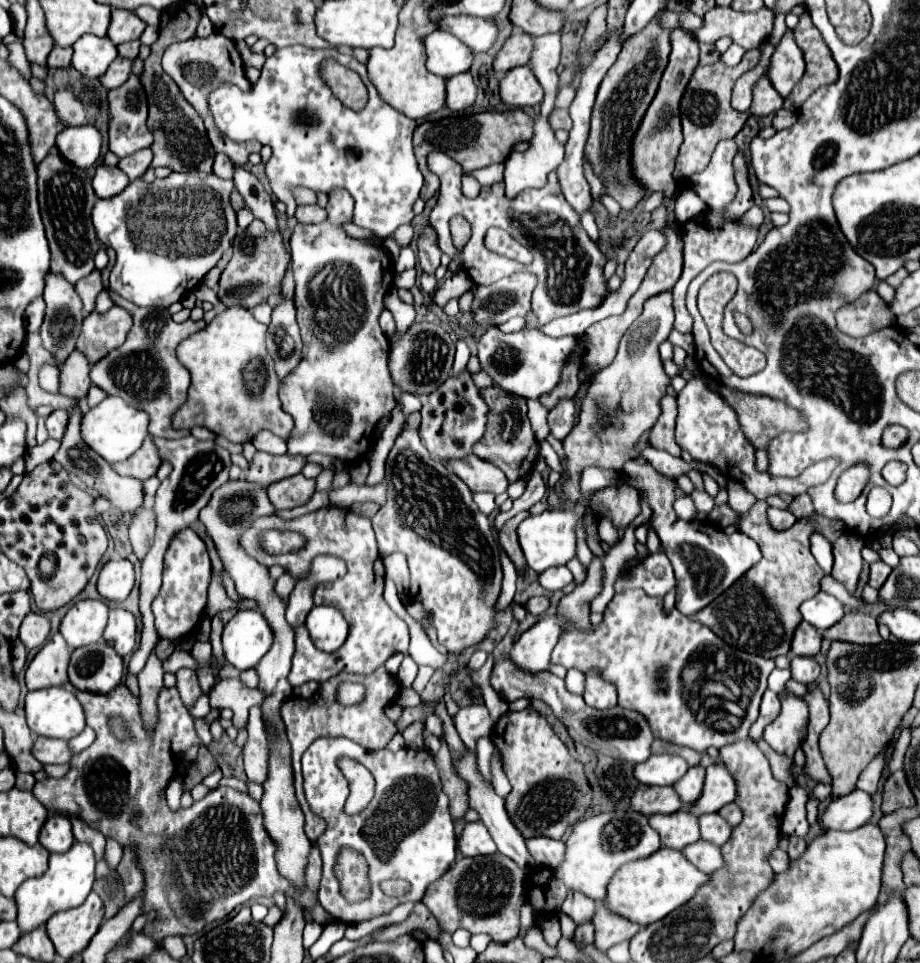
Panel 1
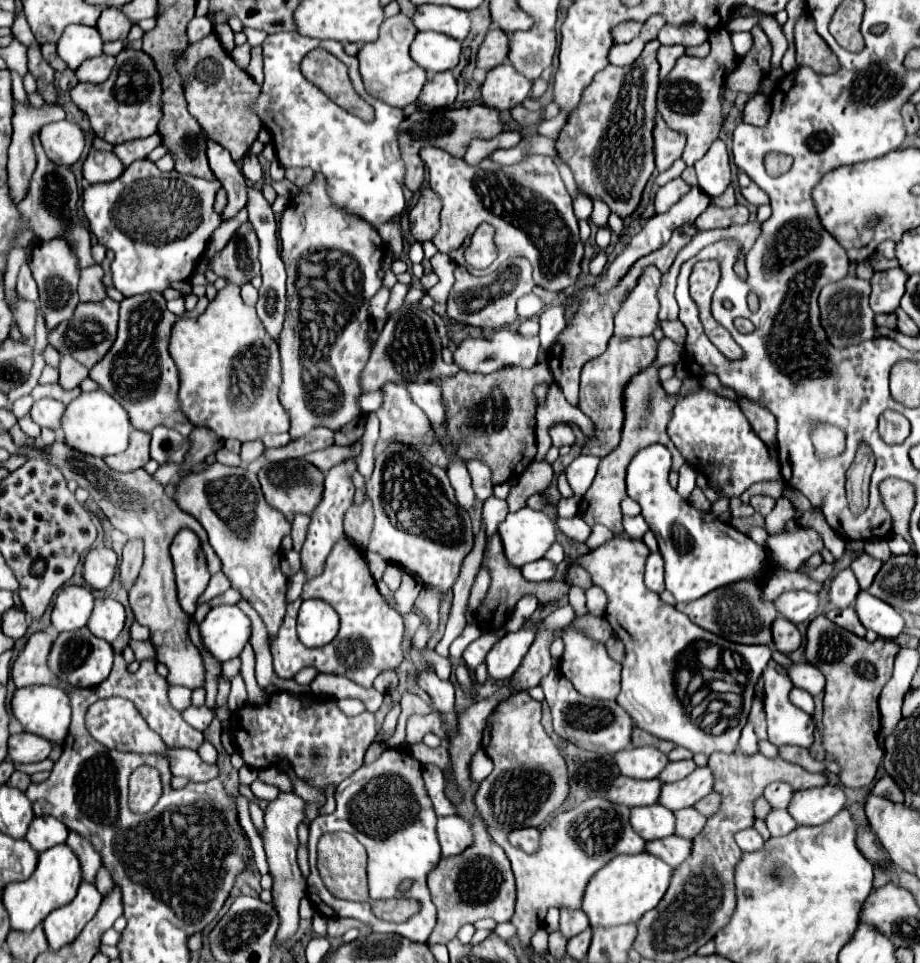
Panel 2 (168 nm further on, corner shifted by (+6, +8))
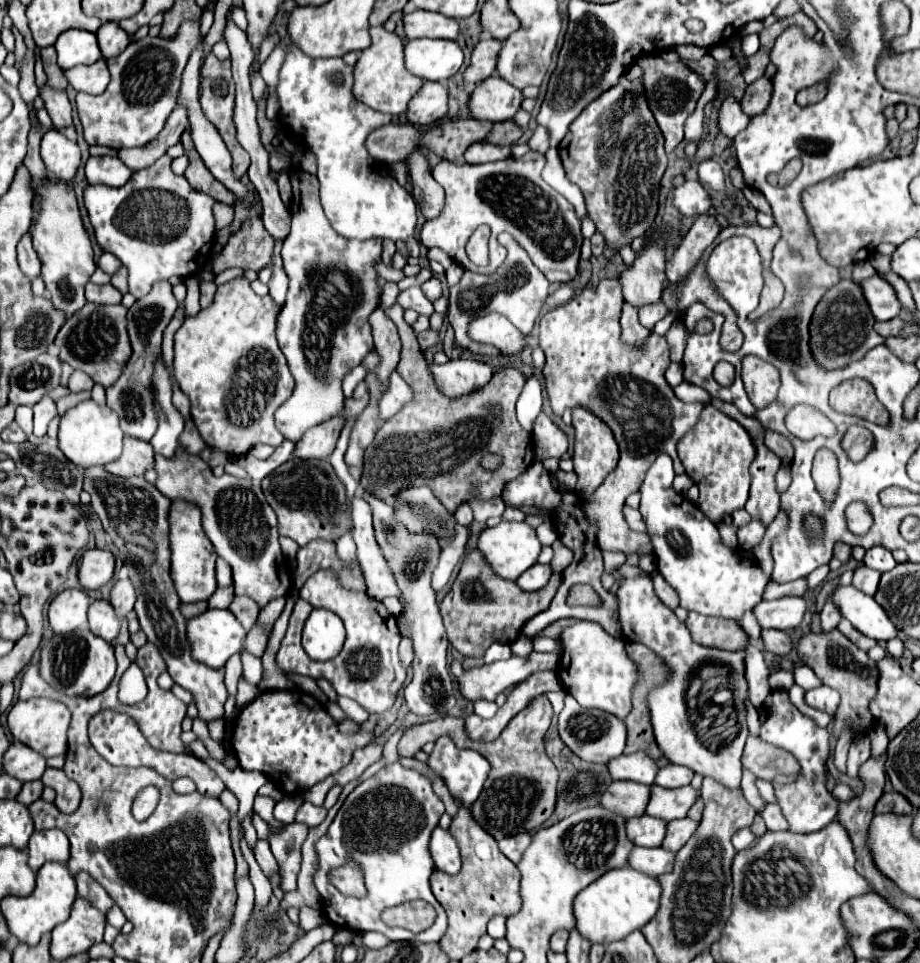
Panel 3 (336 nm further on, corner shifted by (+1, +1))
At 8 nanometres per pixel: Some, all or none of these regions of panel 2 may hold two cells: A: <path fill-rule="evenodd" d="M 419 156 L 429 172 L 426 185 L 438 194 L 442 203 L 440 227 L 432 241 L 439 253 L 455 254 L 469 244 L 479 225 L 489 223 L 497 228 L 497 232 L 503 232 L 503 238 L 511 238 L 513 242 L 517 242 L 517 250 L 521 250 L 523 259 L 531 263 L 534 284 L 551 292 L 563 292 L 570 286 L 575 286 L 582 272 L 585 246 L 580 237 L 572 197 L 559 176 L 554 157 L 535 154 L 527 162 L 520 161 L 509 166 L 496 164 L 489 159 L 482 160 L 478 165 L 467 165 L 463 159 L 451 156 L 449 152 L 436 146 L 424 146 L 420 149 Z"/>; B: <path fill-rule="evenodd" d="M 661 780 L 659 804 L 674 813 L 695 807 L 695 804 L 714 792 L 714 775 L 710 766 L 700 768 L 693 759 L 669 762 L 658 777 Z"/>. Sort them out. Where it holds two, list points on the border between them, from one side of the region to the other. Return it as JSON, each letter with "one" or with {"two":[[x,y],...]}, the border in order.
{"A":"one","B":{"two":[[697,767],[682,779],[662,784]]}}

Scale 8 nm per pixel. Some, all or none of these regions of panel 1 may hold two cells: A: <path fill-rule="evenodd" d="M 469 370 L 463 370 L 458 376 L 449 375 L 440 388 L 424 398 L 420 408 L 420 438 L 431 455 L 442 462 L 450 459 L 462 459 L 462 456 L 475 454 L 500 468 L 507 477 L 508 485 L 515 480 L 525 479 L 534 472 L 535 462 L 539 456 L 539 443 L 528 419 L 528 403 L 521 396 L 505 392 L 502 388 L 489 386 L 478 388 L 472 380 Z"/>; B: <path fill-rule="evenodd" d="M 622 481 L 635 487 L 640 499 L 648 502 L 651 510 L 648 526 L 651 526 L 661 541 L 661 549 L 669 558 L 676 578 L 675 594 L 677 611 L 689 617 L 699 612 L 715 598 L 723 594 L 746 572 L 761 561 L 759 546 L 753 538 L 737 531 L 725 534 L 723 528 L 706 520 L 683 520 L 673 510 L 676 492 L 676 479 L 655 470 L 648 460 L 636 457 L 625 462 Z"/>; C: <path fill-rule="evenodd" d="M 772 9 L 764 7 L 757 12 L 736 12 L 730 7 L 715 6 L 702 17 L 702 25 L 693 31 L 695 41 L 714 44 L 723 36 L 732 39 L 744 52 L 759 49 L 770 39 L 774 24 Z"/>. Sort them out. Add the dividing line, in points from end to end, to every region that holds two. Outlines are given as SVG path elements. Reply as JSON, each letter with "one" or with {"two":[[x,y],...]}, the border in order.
{"A":{"two":[[479,388],[478,392],[487,407],[486,428],[471,448],[472,452]]},"B":"one","C":"one"}

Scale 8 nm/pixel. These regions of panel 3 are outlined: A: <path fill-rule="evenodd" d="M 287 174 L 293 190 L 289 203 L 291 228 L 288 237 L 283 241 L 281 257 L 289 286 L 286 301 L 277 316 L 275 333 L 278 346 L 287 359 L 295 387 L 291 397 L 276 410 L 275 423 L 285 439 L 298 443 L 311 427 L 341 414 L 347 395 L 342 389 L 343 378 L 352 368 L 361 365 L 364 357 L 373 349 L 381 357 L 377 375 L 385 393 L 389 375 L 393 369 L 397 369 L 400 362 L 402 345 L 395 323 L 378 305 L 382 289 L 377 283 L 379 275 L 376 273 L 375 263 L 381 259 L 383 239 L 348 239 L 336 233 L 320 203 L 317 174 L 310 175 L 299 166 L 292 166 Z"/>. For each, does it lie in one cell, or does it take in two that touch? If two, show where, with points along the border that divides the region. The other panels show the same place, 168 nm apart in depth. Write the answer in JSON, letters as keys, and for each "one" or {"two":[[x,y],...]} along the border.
{"A":{"two":[[379,306],[370,313],[368,318],[372,342],[375,348]]}}

